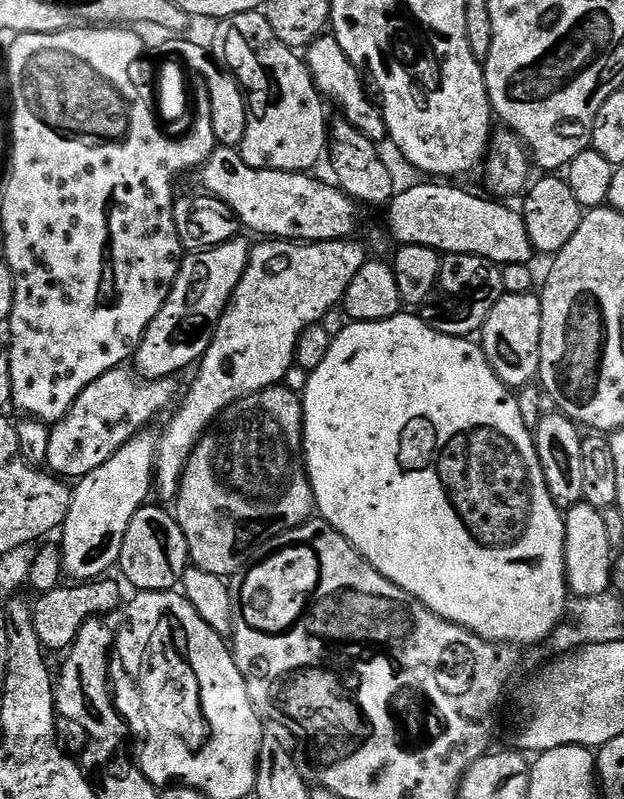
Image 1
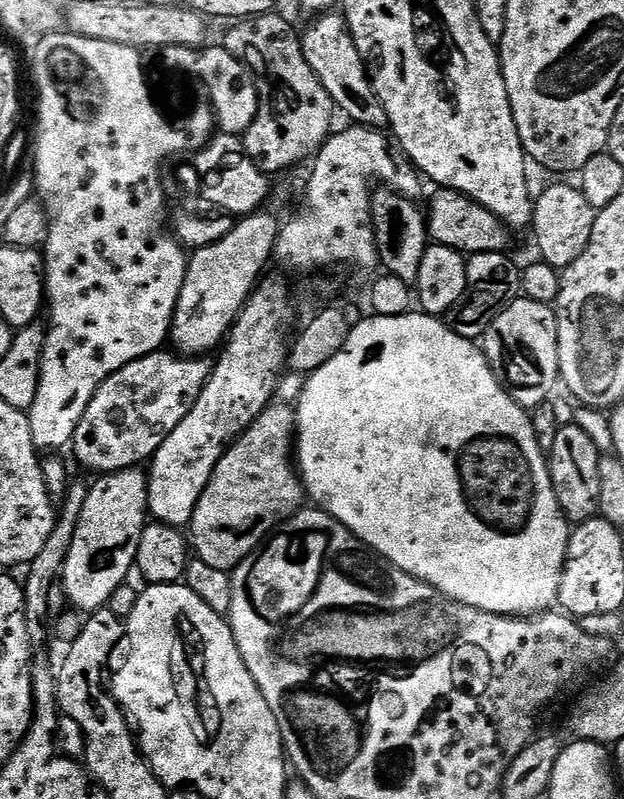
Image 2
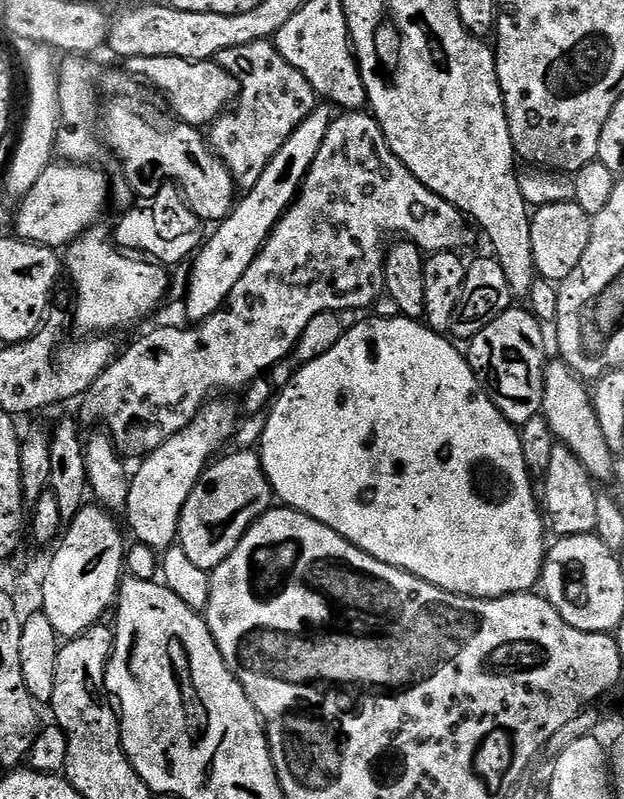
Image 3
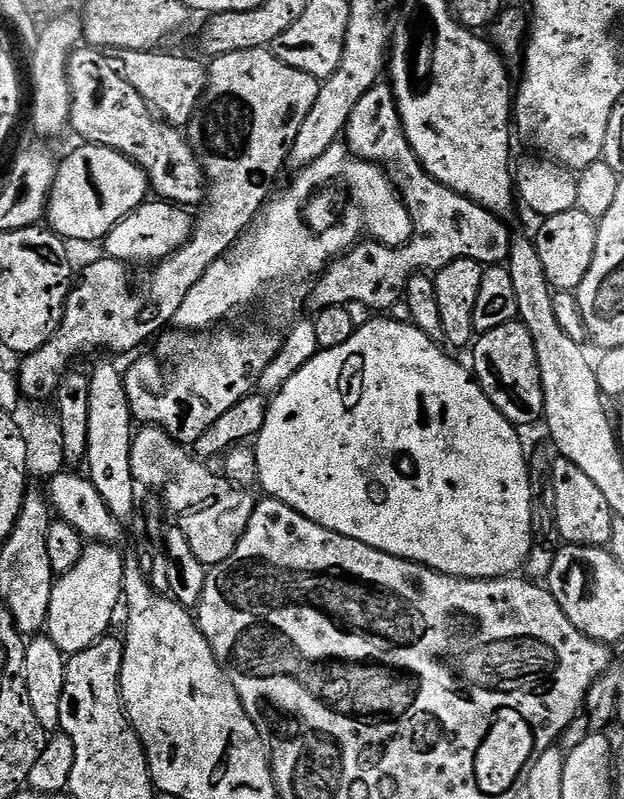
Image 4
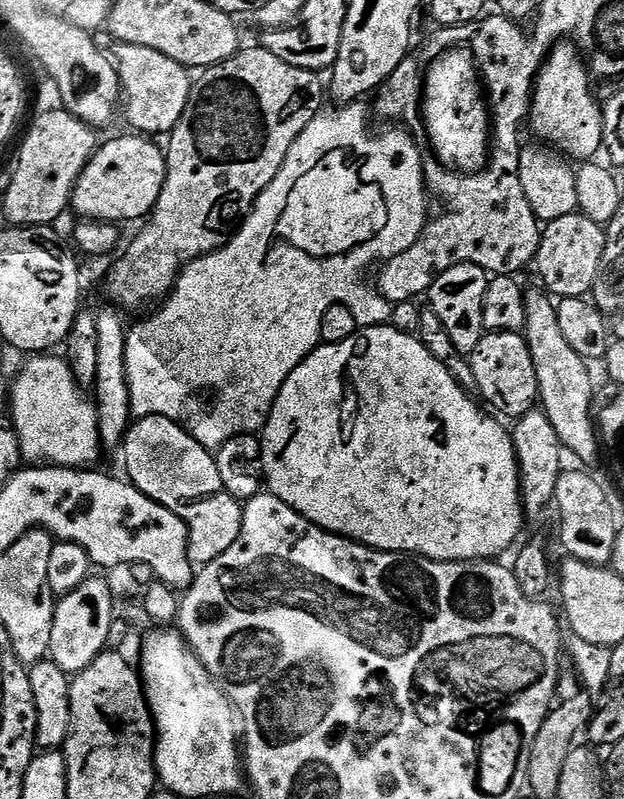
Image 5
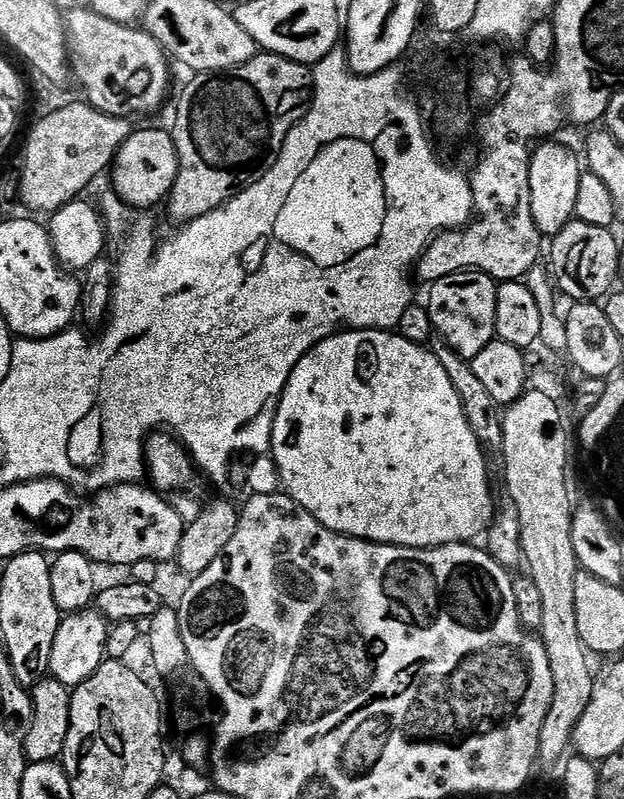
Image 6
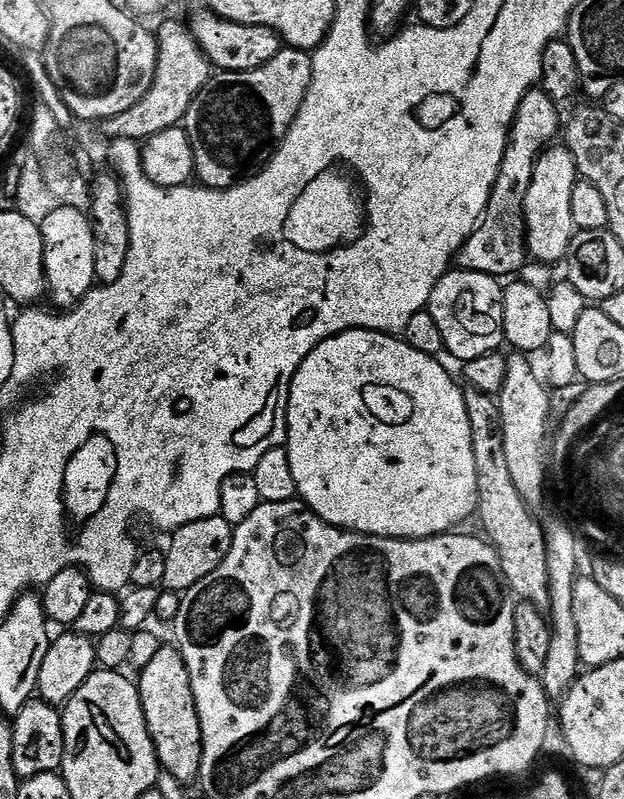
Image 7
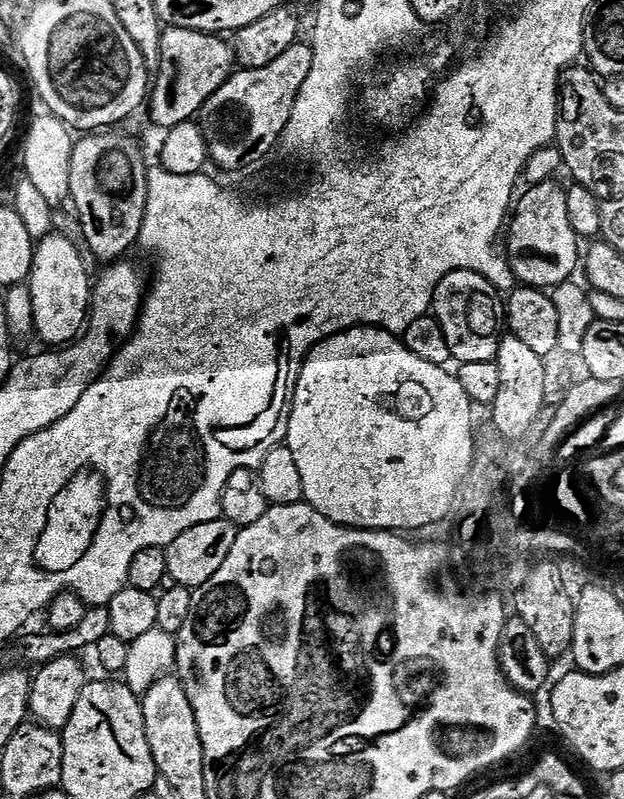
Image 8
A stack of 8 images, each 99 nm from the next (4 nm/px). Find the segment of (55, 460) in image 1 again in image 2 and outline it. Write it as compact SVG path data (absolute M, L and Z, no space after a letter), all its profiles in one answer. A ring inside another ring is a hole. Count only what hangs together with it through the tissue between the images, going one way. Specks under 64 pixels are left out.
M161 350L124 364L114 374L107 376L97 386L72 434L70 449L76 455L77 462L84 468L93 468L96 474L123 472L135 469L140 463L143 465L154 455L168 431L178 426L180 419L188 412L189 400L198 391L198 384L195 384L196 368L192 363L191 359Z

